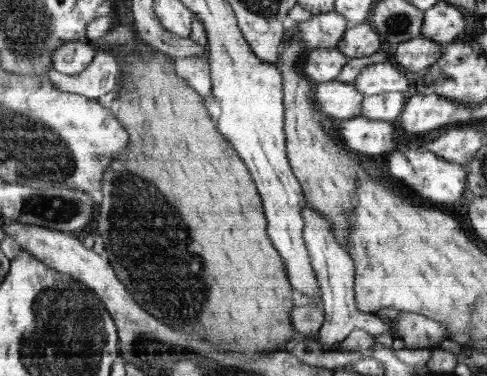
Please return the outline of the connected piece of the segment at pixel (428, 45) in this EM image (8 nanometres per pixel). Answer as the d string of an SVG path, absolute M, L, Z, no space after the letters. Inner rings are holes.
M420 35L416 39L399 43L395 52L395 62L403 70L409 70L411 73L423 73L424 70L437 63L443 50L445 50L445 45Z

